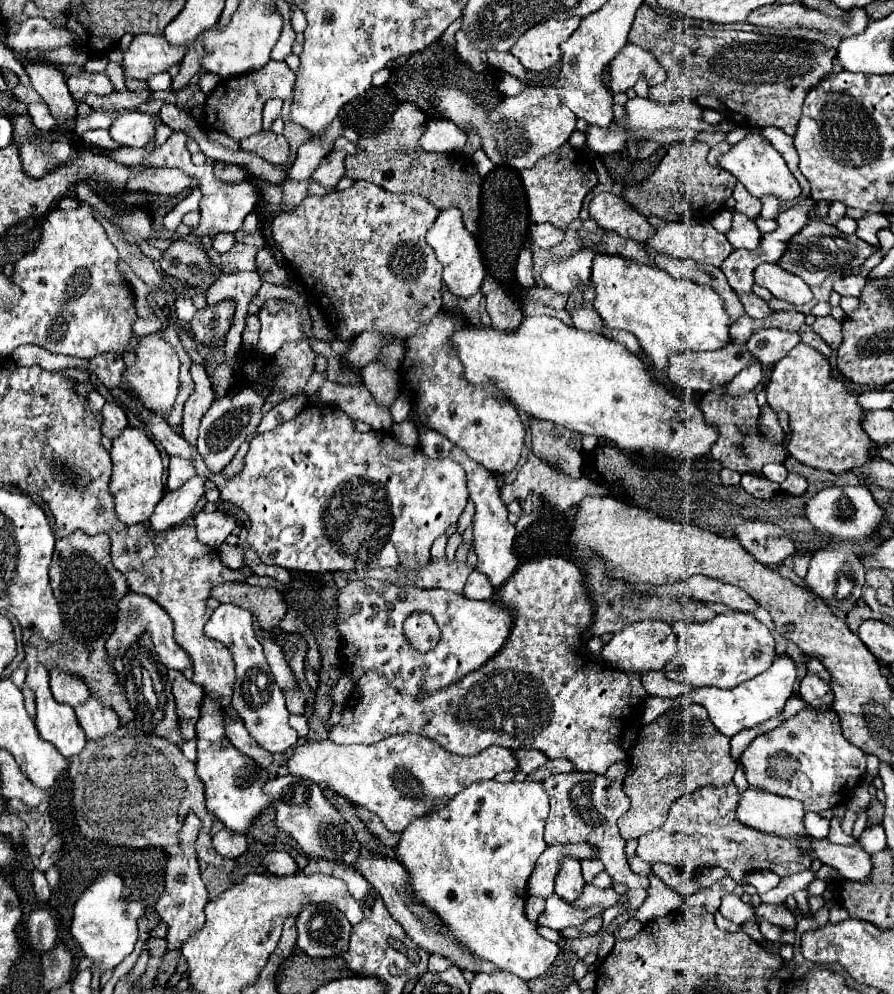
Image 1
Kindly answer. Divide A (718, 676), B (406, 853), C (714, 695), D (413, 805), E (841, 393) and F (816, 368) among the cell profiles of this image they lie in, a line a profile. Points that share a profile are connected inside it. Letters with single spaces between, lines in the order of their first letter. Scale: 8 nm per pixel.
A
B
C
D
E F

